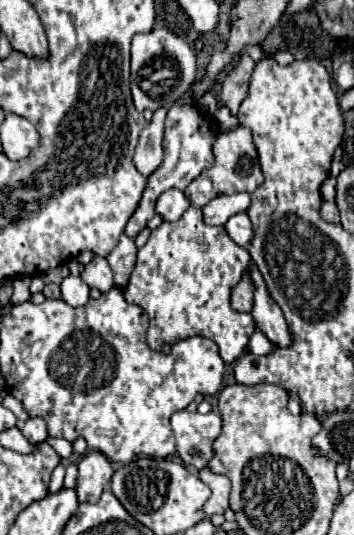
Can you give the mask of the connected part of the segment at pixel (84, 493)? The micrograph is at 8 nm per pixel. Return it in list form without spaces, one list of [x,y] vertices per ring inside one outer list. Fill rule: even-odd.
[[[90,450],[78,462],[78,478],[76,478],[76,492],[78,502],[98,502],[102,490],[108,486],[110,476],[114,474],[112,462],[102,456],[102,452]]]

